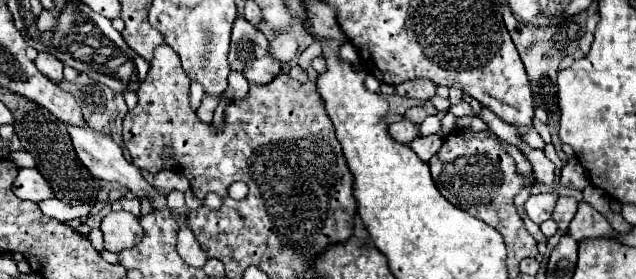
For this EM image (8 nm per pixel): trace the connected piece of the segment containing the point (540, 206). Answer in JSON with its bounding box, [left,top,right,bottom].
[526,190,558,224]

